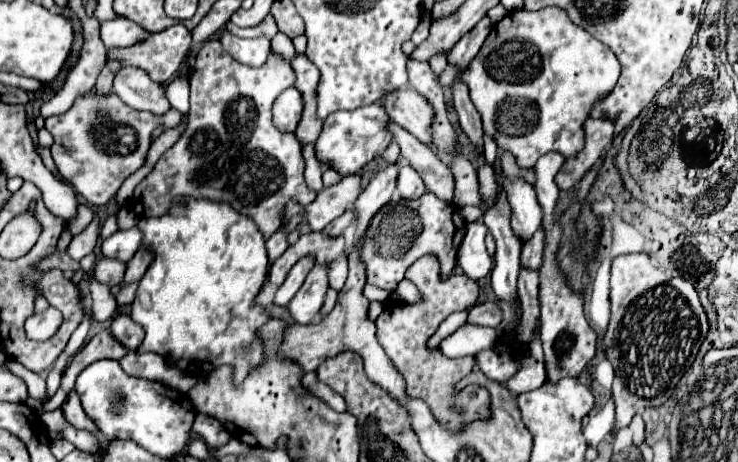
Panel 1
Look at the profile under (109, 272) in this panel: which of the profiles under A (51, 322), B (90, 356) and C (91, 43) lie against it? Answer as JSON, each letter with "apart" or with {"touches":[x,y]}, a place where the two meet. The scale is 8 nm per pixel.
{"A":"apart","B":"apart","C":"apart"}

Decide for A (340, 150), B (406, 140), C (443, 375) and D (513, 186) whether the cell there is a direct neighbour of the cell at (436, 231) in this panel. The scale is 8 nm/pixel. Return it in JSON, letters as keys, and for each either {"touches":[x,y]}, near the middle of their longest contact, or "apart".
{"A":"apart","B":{"touches":[439,198]},"C":{"touches":[437,265]},"D":"apart"}

